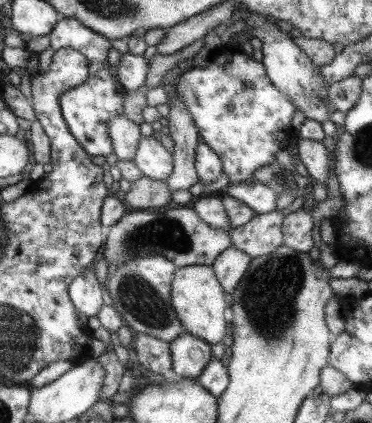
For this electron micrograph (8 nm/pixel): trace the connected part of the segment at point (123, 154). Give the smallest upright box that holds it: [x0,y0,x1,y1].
[107,116,141,161]

